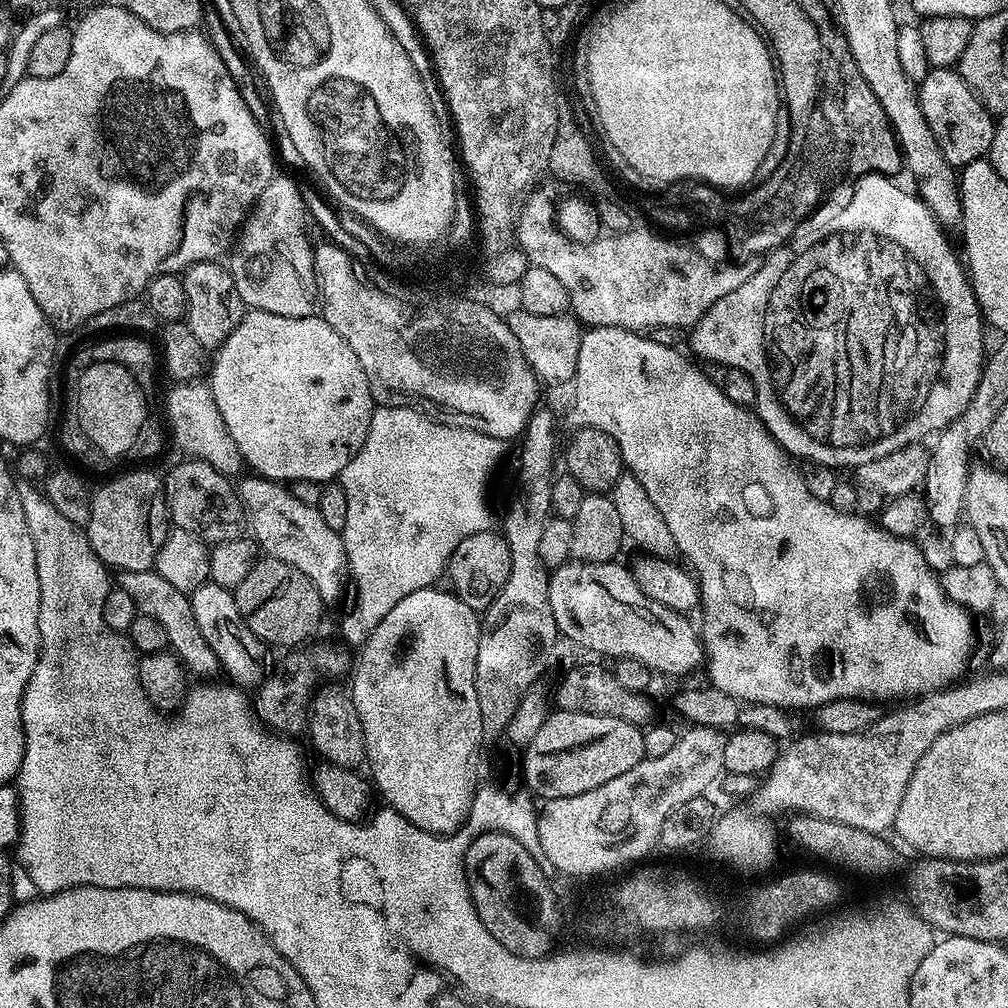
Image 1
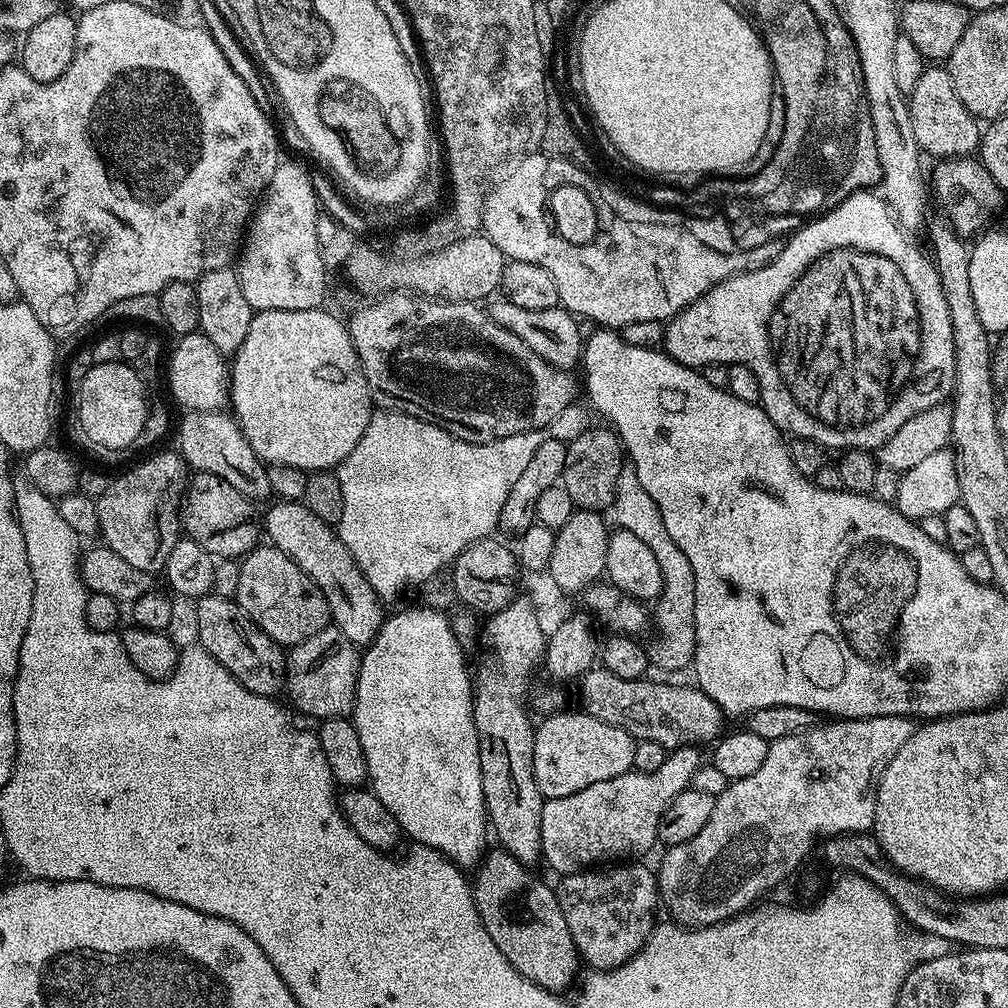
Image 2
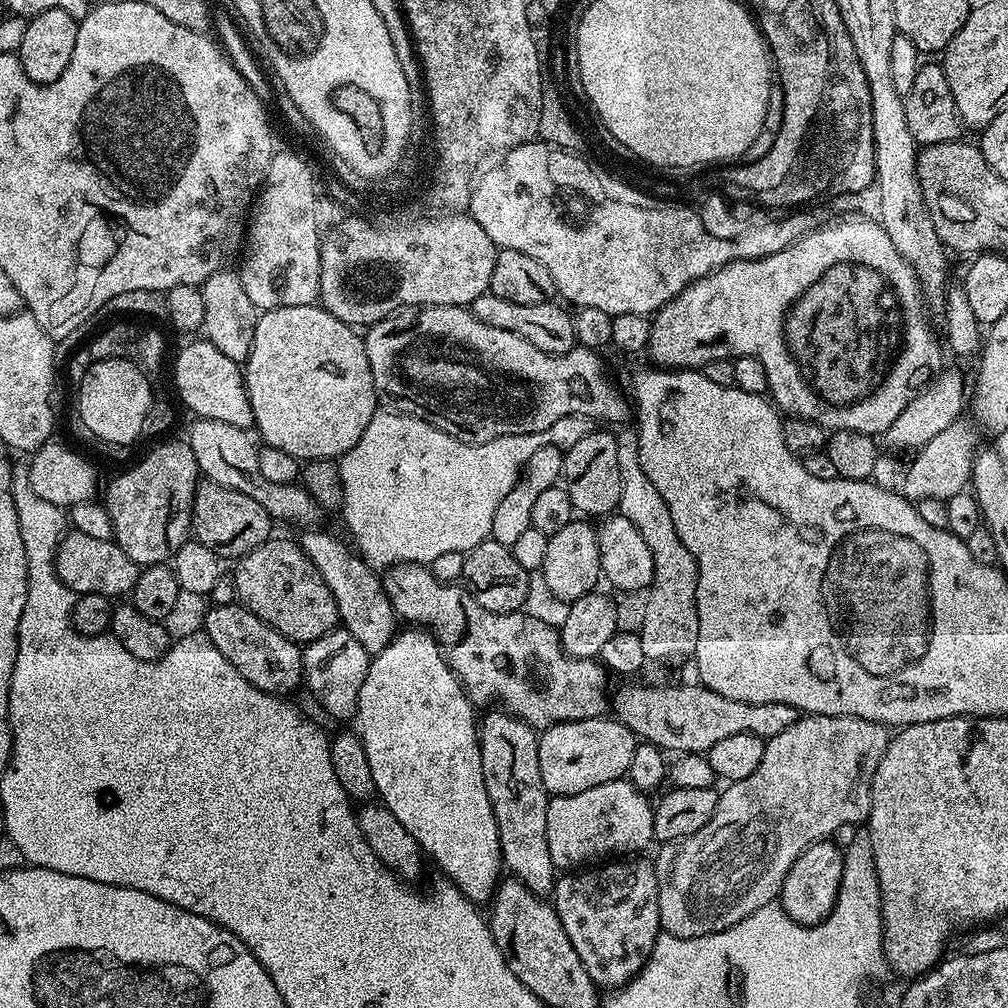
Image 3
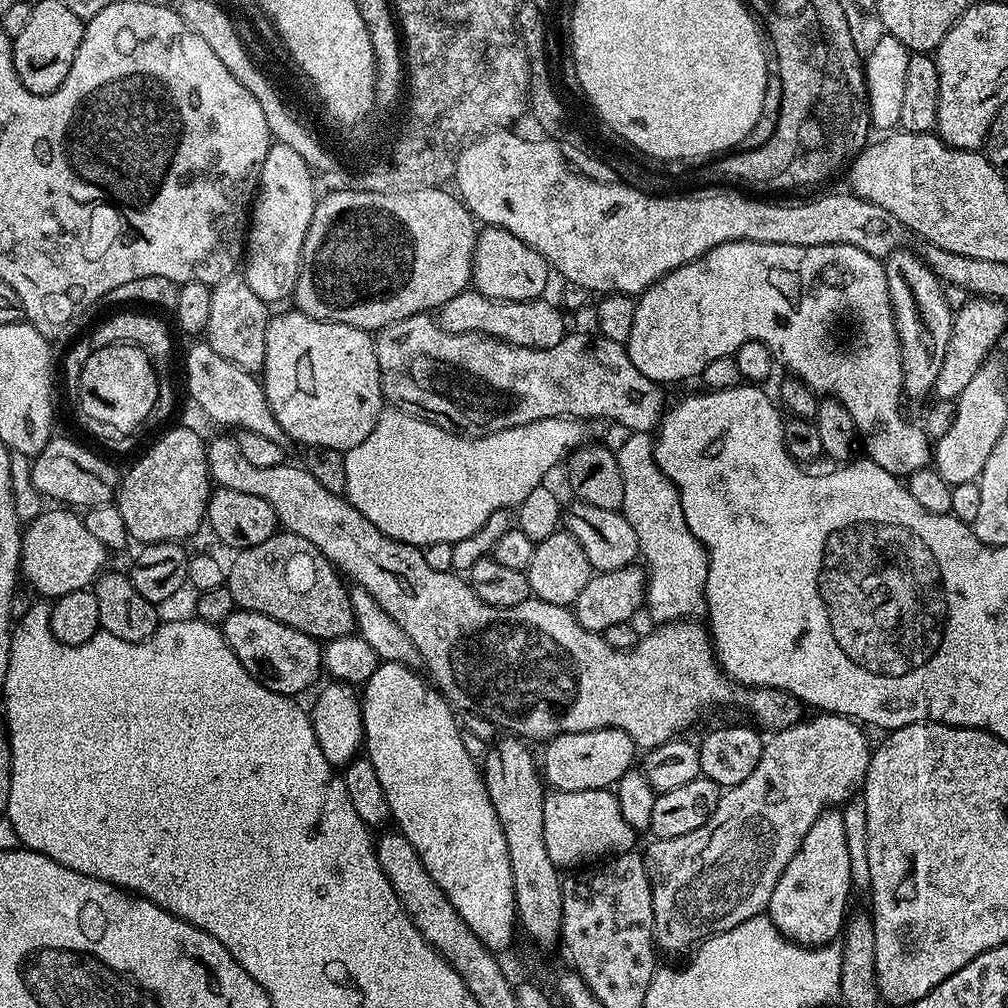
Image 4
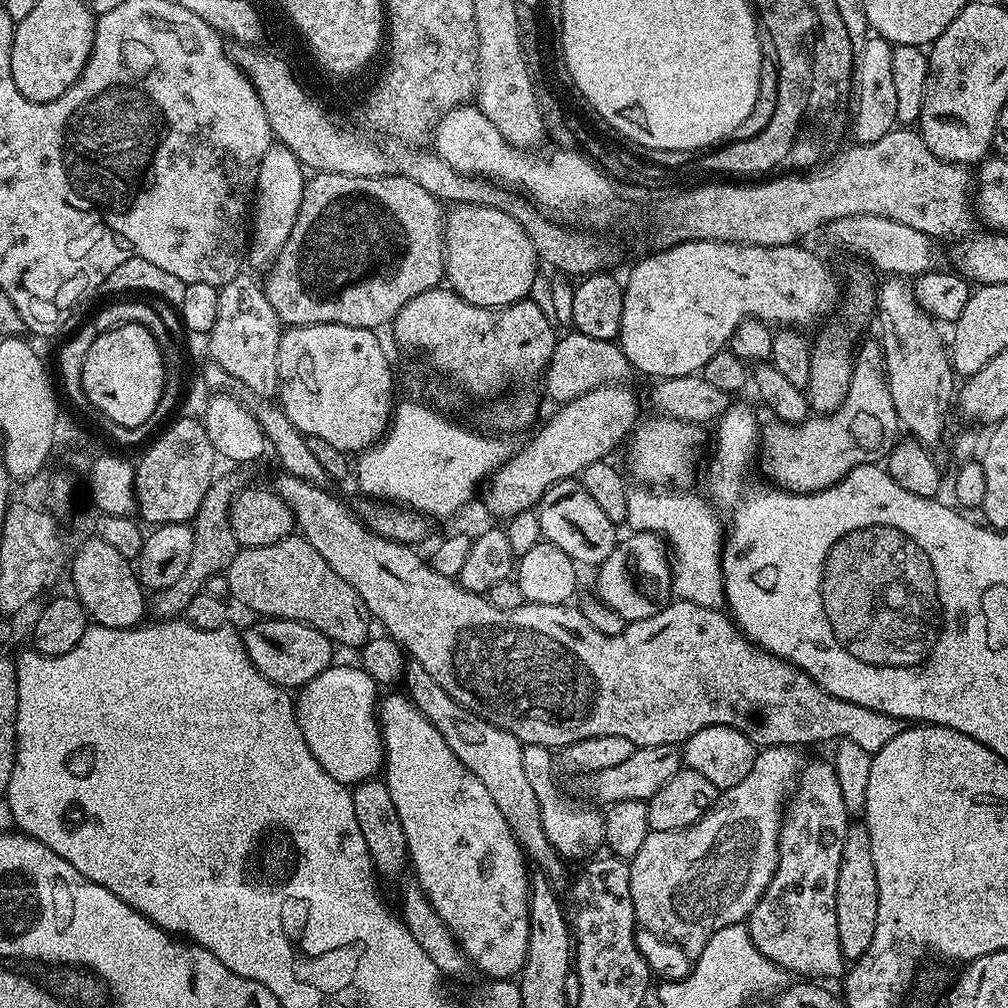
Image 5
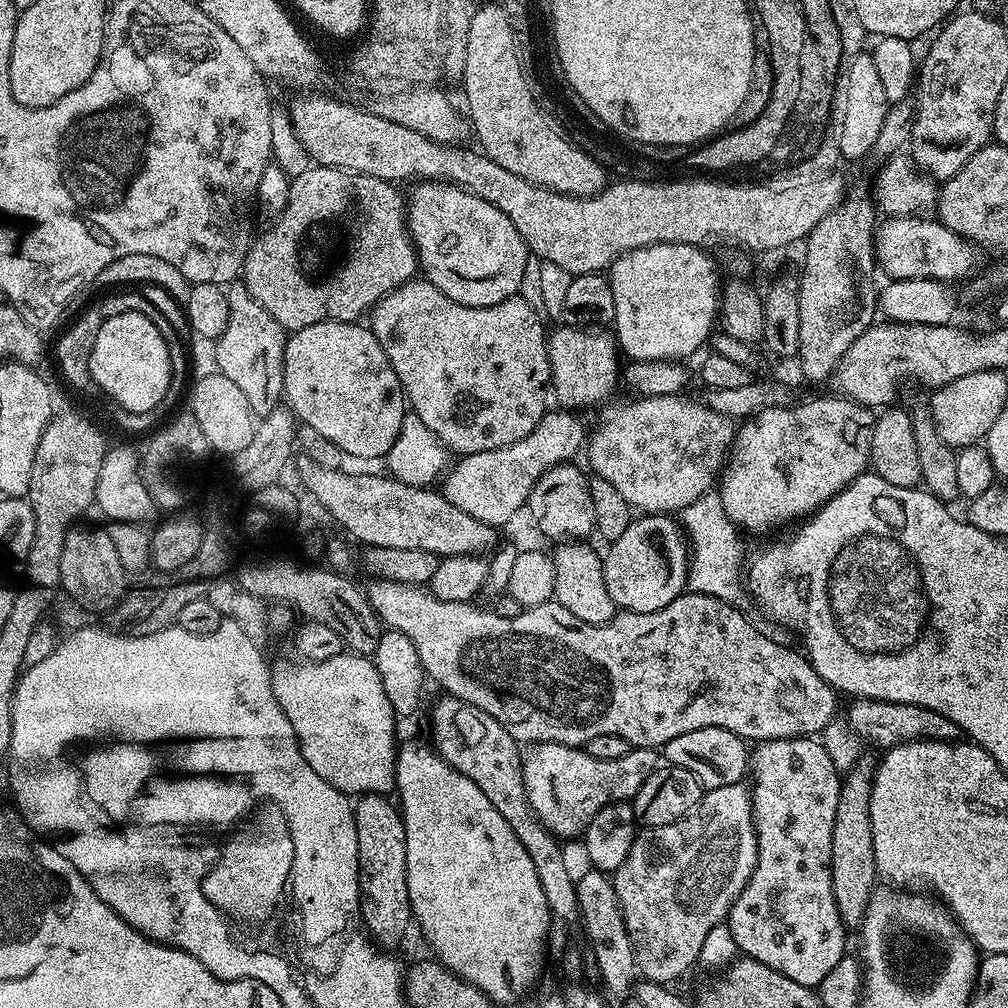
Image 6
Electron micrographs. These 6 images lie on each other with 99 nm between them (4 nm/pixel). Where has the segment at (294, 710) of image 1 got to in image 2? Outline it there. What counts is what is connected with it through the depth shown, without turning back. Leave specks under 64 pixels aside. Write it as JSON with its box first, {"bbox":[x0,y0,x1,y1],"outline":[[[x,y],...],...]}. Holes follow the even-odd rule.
{"bbox":[286,626,360,722],"outline":[[[335,626],[323,628],[314,638],[306,638],[306,642],[291,645],[286,656],[287,703],[304,716],[317,716],[320,722],[351,717],[356,706],[360,657],[358,646]]]}

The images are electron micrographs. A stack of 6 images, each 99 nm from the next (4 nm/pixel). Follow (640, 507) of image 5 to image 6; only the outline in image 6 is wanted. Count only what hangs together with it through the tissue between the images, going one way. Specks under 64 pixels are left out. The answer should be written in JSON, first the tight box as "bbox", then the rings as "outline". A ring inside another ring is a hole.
{"bbox":[678,491,746,604],"outline":[[[719,491],[703,492],[697,500],[690,502],[690,506],[682,509],[678,520],[690,545],[688,588],[725,600],[727,604],[740,602],[746,596],[746,588],[742,583],[742,576],[732,576],[732,530],[737,524],[727,517]]]}

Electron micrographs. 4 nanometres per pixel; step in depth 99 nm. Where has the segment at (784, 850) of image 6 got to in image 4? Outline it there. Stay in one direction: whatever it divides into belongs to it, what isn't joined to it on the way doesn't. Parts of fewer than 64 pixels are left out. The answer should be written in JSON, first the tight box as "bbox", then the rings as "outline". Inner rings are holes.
{"bbox":[766,810,854,948],"outline":[[[825,810],[810,826],[802,846],[790,858],[774,894],[770,894],[766,914],[774,926],[793,944],[818,948],[831,944],[841,935],[846,923],[844,911],[848,895],[854,892],[850,870],[850,850],[846,850],[846,829],[842,826],[842,811]]]}

